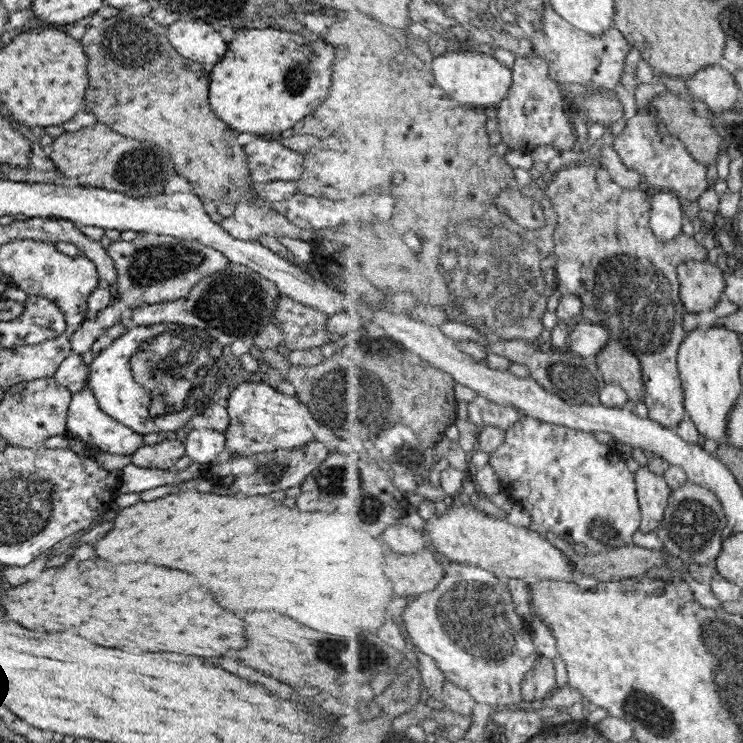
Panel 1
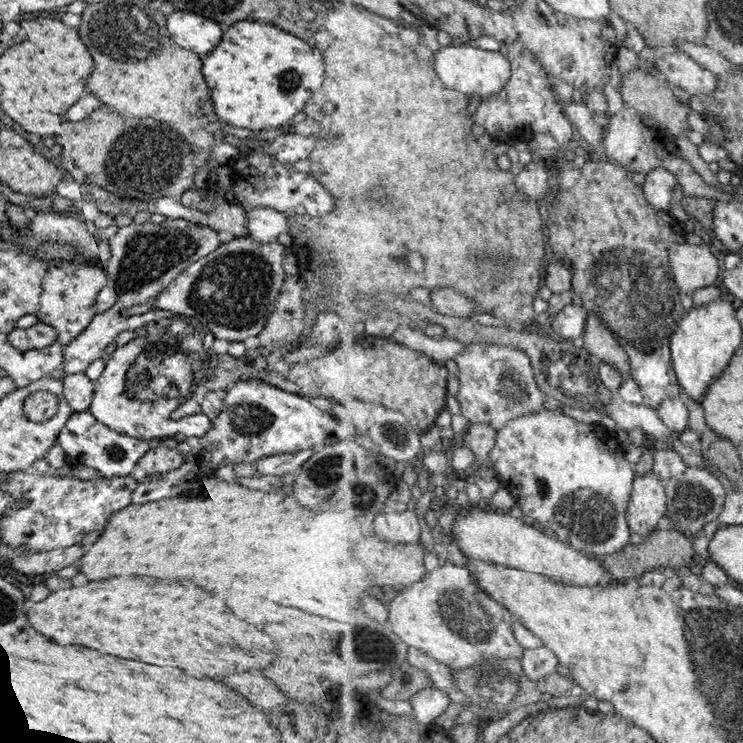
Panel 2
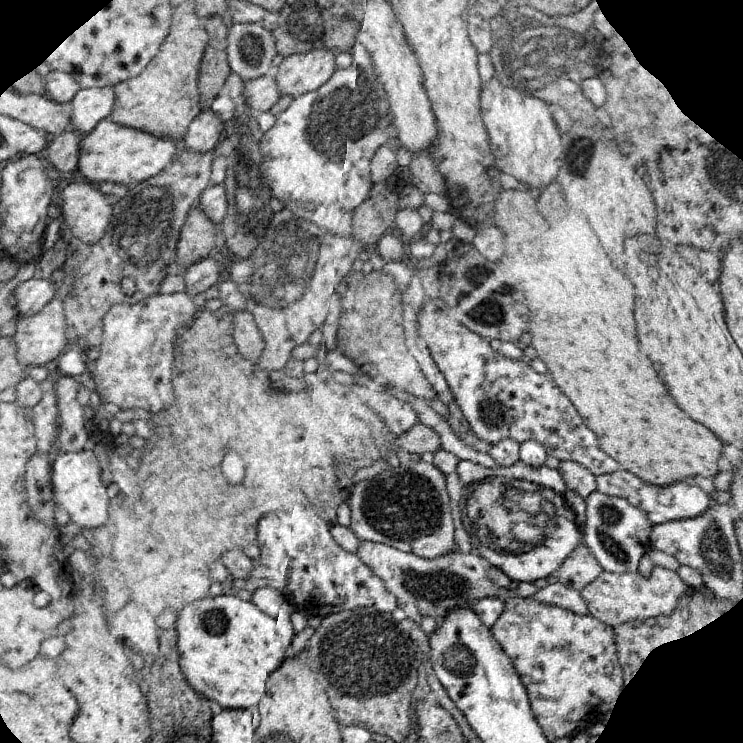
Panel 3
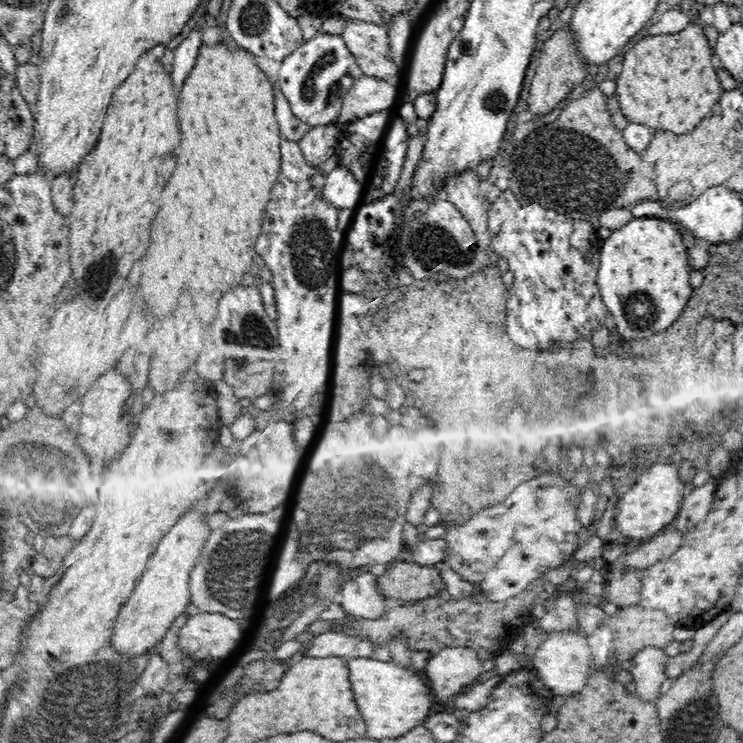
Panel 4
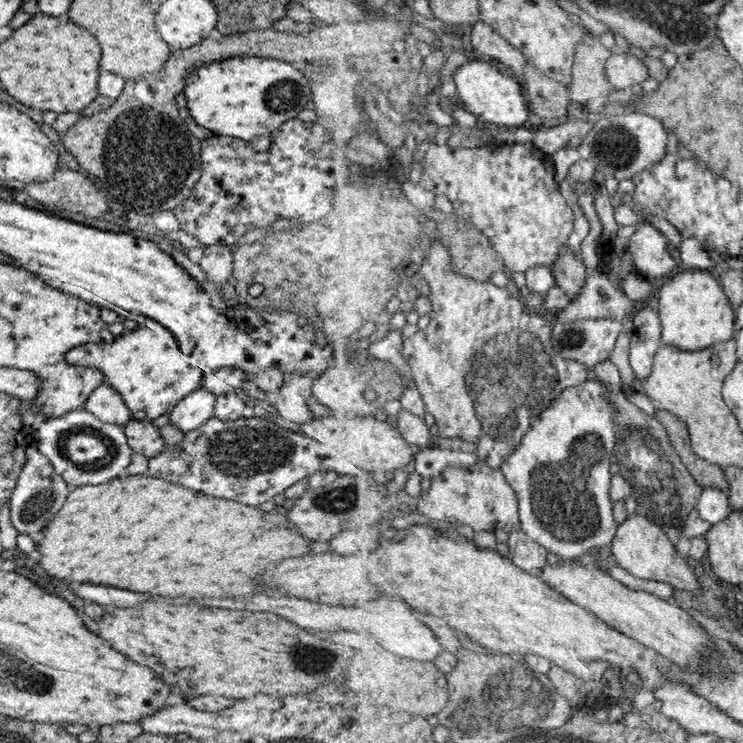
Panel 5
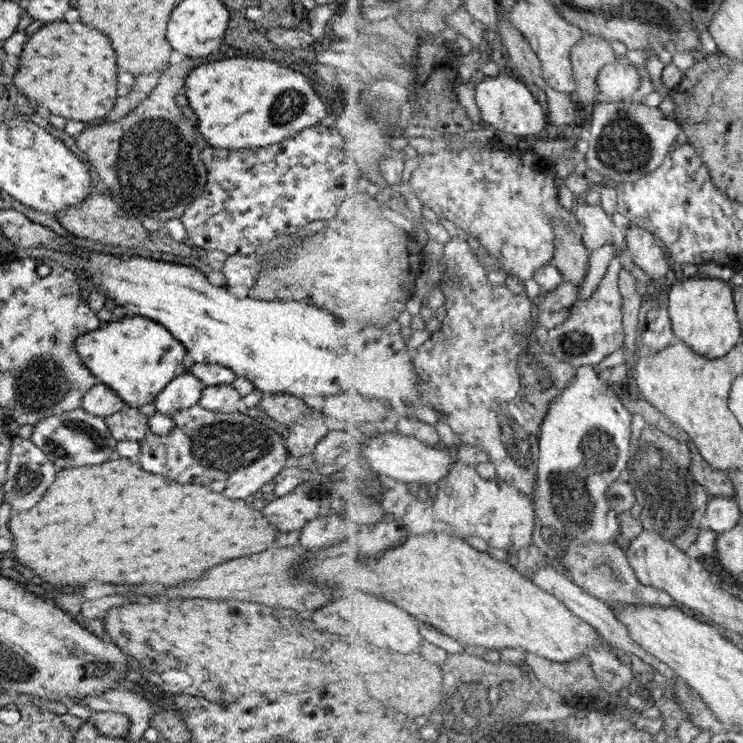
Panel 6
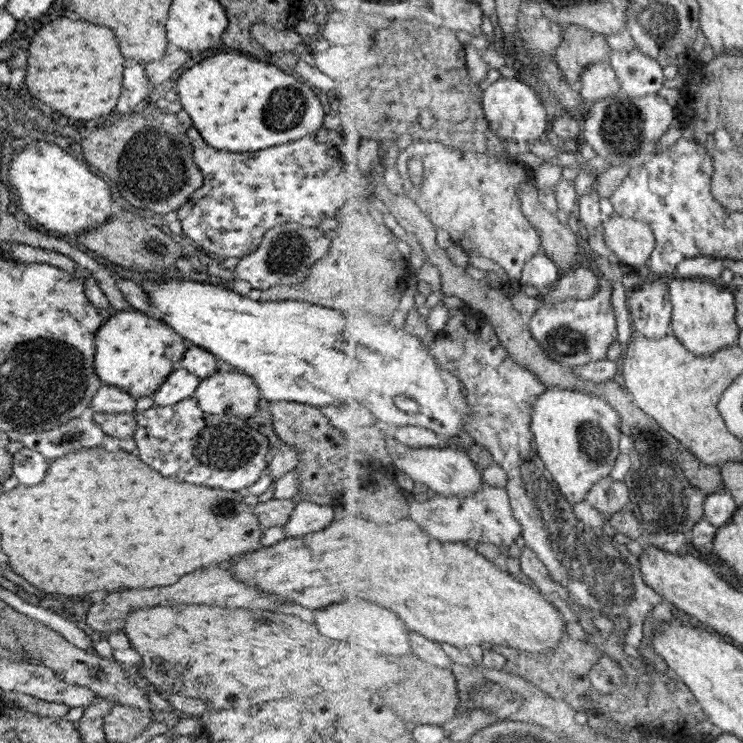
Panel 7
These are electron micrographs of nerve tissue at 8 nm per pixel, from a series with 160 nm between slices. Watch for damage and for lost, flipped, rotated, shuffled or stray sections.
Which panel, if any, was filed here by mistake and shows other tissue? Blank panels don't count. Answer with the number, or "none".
none

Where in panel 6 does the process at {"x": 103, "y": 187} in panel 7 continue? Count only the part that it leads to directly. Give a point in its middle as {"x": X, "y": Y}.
{"x": 26, "y": 162}

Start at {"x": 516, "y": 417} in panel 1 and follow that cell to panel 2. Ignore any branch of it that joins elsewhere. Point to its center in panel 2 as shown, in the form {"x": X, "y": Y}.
{"x": 497, "y": 383}

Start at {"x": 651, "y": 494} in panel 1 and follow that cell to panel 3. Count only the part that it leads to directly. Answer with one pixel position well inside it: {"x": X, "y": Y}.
{"x": 298, "y": 73}

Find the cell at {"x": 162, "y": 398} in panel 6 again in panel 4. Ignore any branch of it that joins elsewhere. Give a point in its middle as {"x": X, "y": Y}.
{"x": 342, "y": 188}

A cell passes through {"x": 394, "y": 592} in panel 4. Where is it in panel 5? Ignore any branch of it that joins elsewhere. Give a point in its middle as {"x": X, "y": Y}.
{"x": 570, "y": 271}

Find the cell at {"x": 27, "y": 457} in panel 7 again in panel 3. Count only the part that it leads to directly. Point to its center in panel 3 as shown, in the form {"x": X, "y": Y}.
{"x": 707, "y": 542}

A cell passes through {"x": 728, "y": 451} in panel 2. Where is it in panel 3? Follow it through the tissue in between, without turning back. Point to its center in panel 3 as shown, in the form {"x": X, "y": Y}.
{"x": 212, "y": 72}

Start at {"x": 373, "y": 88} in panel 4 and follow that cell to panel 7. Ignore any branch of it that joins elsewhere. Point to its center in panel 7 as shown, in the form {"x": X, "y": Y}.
{"x": 108, "y": 399}

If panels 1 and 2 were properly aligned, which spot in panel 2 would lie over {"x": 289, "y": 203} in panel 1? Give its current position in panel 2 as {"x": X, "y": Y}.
{"x": 285, "y": 193}

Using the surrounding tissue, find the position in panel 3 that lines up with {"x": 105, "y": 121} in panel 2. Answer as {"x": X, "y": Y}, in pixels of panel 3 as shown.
{"x": 365, "y": 715}

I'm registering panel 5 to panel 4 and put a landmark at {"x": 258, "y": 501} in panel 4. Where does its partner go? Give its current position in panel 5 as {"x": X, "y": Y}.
{"x": 501, "y": 498}

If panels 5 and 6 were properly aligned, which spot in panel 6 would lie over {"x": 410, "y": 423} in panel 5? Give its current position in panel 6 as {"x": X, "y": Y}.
{"x": 421, "y": 431}

